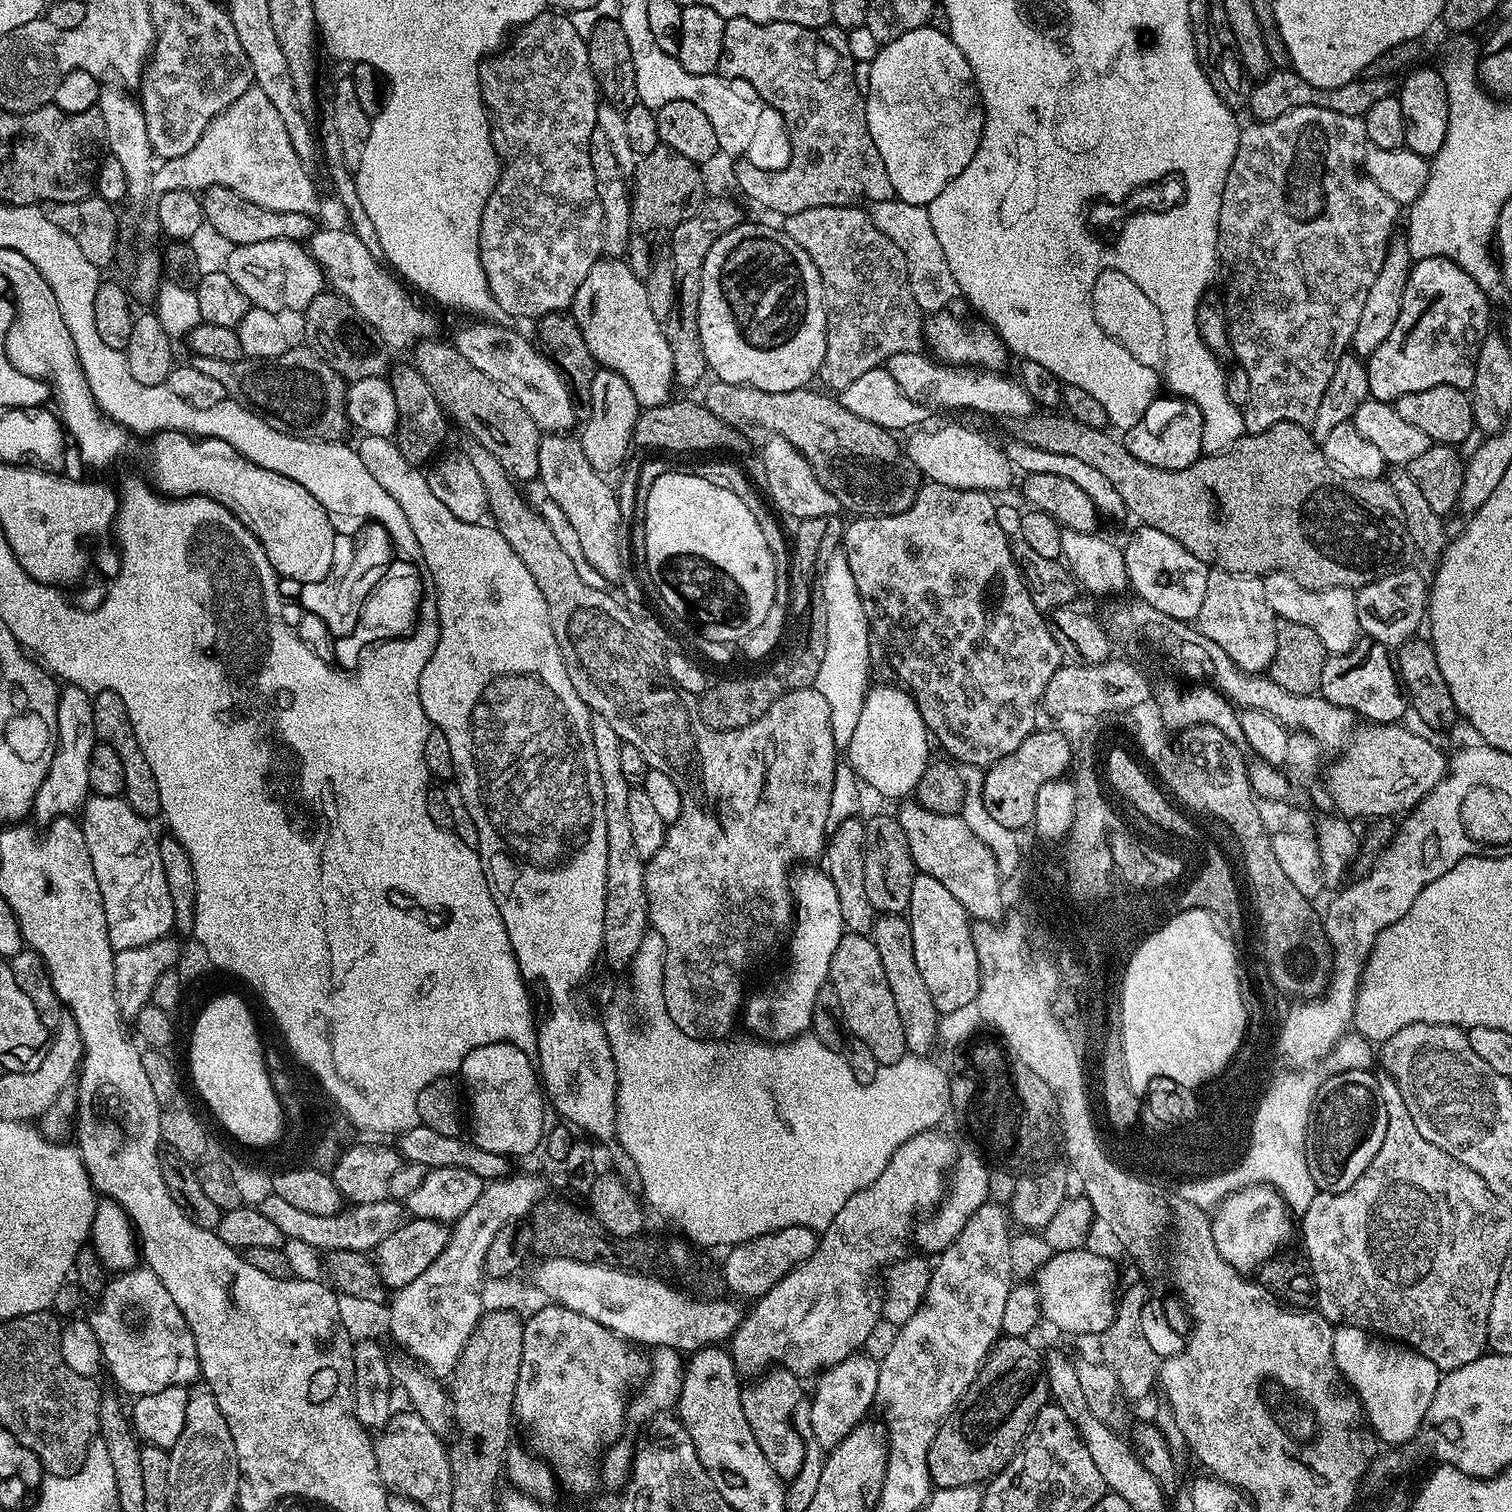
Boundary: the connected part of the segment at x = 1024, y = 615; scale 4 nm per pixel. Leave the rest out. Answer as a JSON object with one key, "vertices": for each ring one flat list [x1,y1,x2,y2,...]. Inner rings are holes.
{"vertices":[[924,482,920,485,920,493,916,501,898,514,889,516,858,516,847,521,844,529,842,550,846,554,846,562,850,562,850,574,854,574,854,586,858,586,858,598,862,598,862,610,866,610,868,627,871,635,884,643,888,651,888,660,896,671,901,685,912,693,918,710,924,719,929,733,949,752,953,761,961,760,964,764,973,764,979,770,987,770,997,764,1006,754,1014,754,1022,742,1032,732,1037,731,1036,707,1041,707,1044,691,1054,678,1054,674,1062,667,1062,653,1054,638,1045,613,1032,601,1028,587,1024,585,1024,576,1016,559,1012,557,1012,540,1002,532,995,518,997,501,989,493,979,492,971,488,951,488,941,484]]}

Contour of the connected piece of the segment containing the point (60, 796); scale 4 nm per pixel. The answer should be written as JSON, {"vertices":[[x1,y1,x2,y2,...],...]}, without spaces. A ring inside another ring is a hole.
{"vertices":[[73,686,60,688,58,698,58,742,54,762,46,772,42,786,38,786,34,816,43,822,51,822,57,816,75,817,83,809,90,795,90,754,98,743,94,730,92,696]]}

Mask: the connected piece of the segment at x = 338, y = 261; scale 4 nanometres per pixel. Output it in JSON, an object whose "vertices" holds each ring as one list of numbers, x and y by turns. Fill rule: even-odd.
{"vertices":[[324,228,321,232,320,229,313,231,310,253,320,264,331,291,346,298,346,302,350,302,350,306,354,306,354,310,358,310,358,314,362,314,362,318,366,318,366,322,378,330,389,349,411,349,417,342,435,333,432,332,436,328,435,318,412,301,413,293,374,254,370,254,370,250,362,246,362,238,350,230,344,229,343,232,340,228]]}

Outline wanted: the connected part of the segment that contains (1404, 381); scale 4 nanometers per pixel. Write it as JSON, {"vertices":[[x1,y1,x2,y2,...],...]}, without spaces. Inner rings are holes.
{"vertices":[[1435,256,1434,258,1415,261,1411,272,1408,274,1406,294,1402,294,1402,310,1398,310,1398,322,1394,322,1394,330,1390,330,1386,342,1382,342,1382,346,1378,346,1378,350,1374,350,1374,354,1367,357,1369,397,1373,400,1395,402,1398,398,1402,398,1402,394,1414,394,1418,390,1430,390,1430,386,1442,386,1443,384,1465,390,1471,389,1474,382,1474,365,1478,358,1478,350,1482,346,1485,336,1489,335,1490,332,1488,319,1491,318,1492,312,1488,309,1488,296,1489,293,1485,289,1480,288,1478,282,1474,282,1474,278,1470,278,1470,274,1466,274,1466,270,1462,270,1452,260]]}

